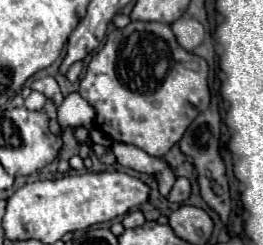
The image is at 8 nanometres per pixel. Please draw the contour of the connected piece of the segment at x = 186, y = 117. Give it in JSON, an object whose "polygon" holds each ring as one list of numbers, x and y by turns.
{"polygon":[[134,21,124,29,116,29,108,35,106,45,92,57,88,69,80,81,80,95,94,107,94,125,112,141,122,141,140,147,152,157,162,159,184,135,188,125,210,103,208,91,208,65,202,57,184,51,170,25]]}

